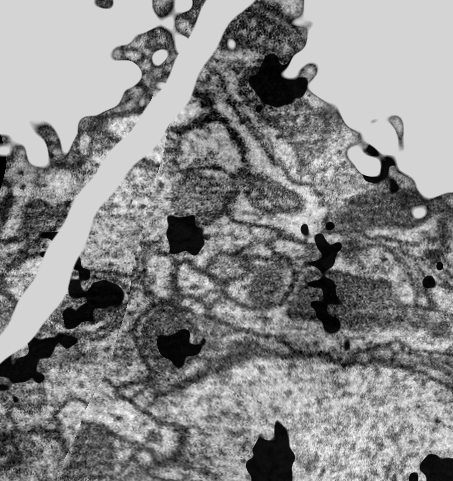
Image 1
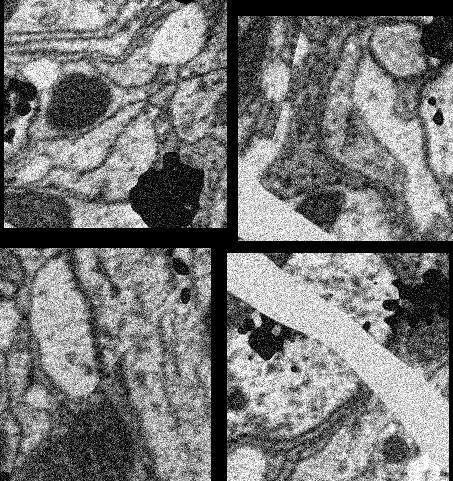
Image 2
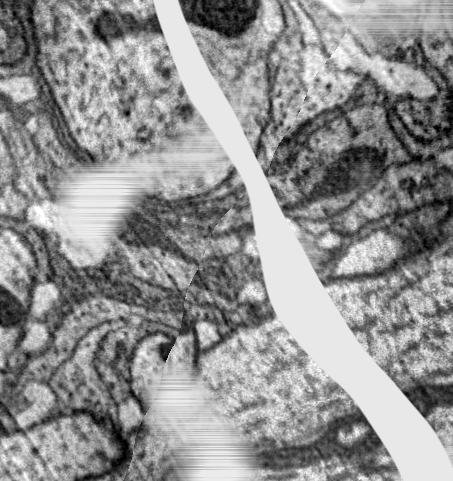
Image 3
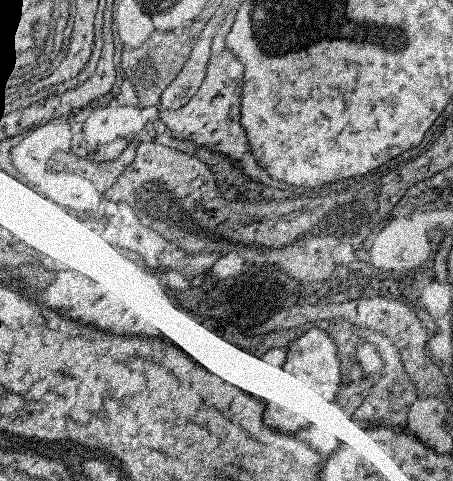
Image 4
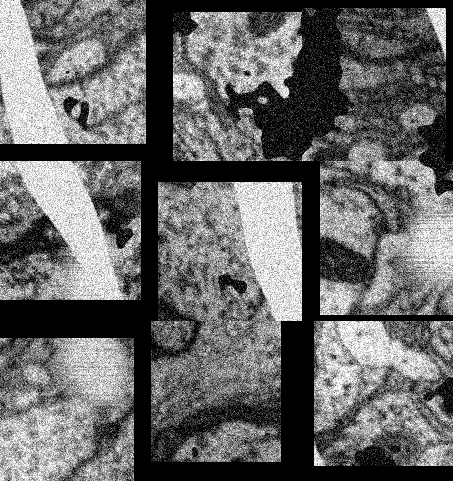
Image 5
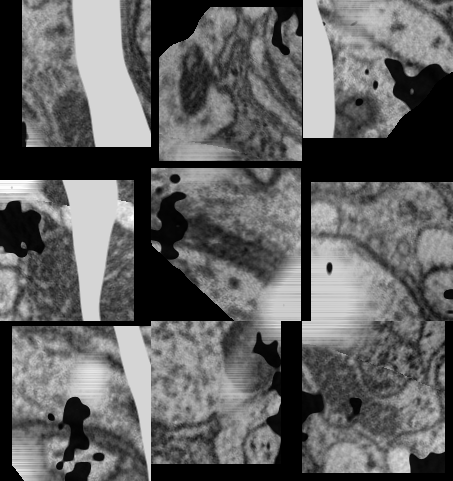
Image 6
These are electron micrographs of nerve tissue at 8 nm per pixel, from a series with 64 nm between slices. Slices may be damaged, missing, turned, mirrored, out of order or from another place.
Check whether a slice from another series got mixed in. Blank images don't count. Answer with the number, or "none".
1

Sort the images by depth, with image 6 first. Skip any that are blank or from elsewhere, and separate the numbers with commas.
6, 2, 4, 3, 5

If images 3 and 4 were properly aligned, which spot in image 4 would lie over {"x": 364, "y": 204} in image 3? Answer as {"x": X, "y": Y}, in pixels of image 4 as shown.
{"x": 147, "y": 238}

